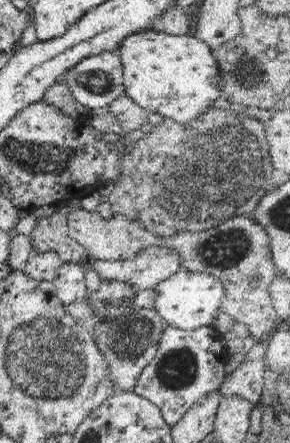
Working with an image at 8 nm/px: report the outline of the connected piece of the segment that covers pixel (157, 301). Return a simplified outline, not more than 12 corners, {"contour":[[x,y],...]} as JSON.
{"contour":[[180,269],[154,289],[166,325],[210,327],[225,294],[220,279]]}

